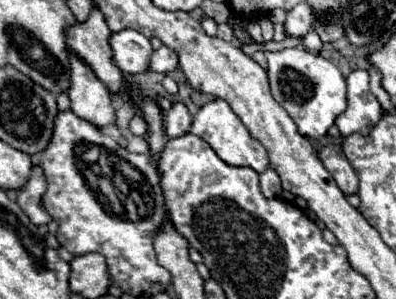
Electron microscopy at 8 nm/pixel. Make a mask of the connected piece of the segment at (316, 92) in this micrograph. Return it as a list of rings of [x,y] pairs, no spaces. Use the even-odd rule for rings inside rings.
[[[283,49],[283,51],[267,51],[269,61],[269,85],[273,97],[279,105],[291,115],[301,135],[319,139],[327,133],[327,129],[335,123],[337,115],[341,115],[347,107],[347,83],[341,75],[339,67],[321,55],[315,55],[307,49]]]

